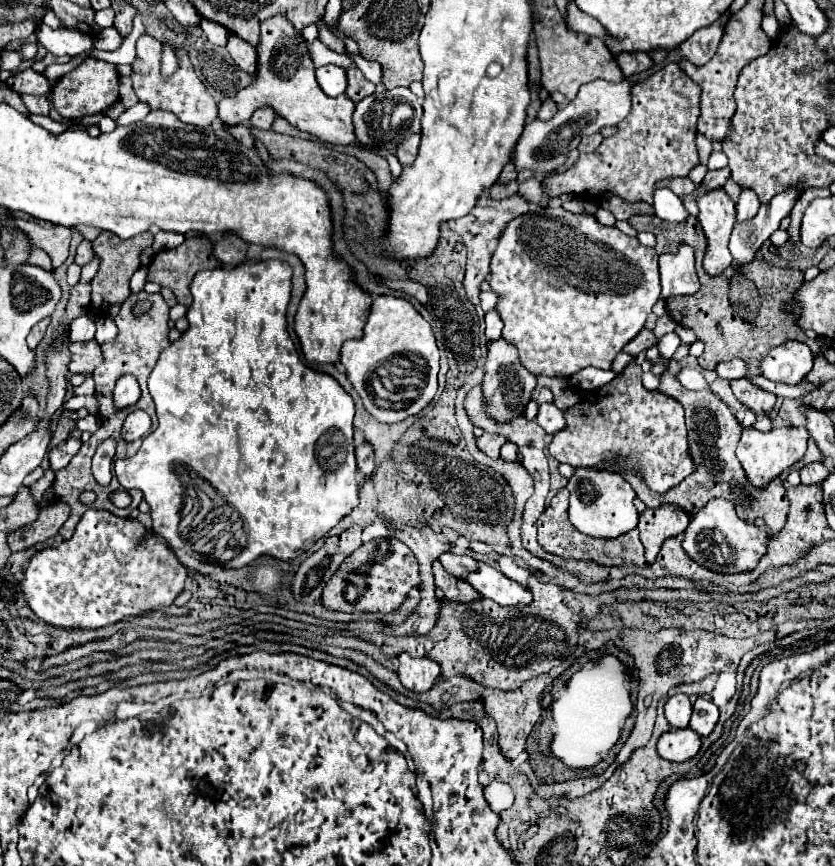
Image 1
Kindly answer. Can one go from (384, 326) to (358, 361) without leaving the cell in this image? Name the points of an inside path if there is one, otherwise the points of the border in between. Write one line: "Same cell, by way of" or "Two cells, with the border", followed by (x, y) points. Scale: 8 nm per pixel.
Same cell, by way of (374, 344)

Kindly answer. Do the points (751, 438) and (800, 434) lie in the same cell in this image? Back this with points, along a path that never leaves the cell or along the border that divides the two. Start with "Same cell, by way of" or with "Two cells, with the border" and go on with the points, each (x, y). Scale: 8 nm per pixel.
Same cell, by way of (775, 438)

